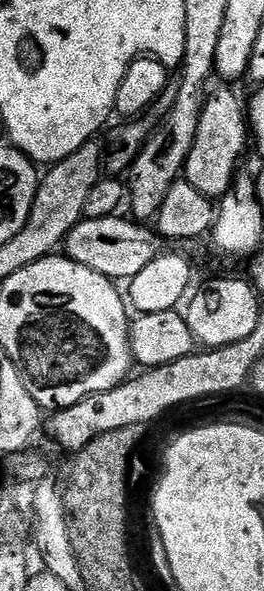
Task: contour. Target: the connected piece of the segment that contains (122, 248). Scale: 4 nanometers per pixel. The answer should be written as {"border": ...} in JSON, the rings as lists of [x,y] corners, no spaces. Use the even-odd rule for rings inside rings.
{"border":[[[127,216],[84,218],[67,233],[65,254],[77,264],[85,264],[85,268],[101,272],[101,276],[106,278],[130,280],[145,269],[145,264],[153,264],[153,260],[161,253],[160,235],[154,229],[147,229],[151,228]]]}

